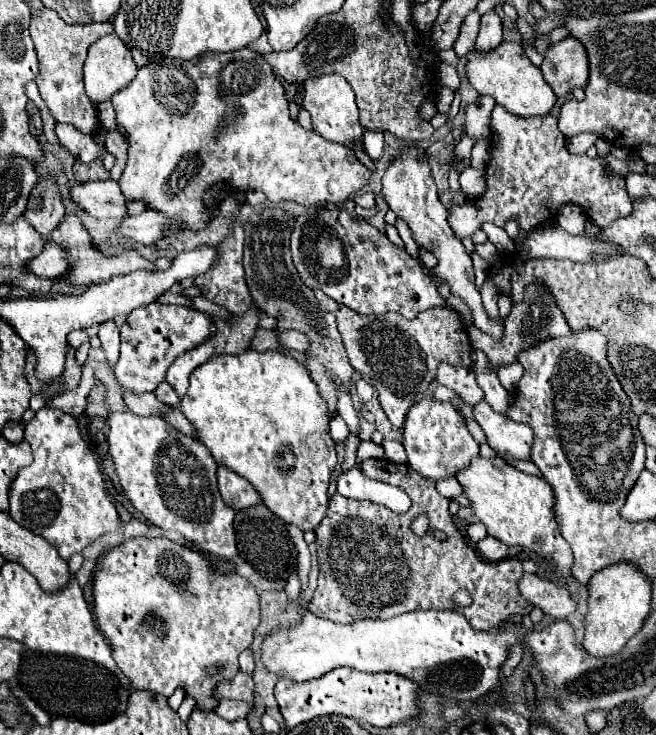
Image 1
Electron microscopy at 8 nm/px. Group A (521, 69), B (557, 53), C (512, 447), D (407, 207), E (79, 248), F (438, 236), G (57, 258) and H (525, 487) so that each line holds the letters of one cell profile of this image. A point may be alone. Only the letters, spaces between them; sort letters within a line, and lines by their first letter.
A
B
C
D F
E
G
H

